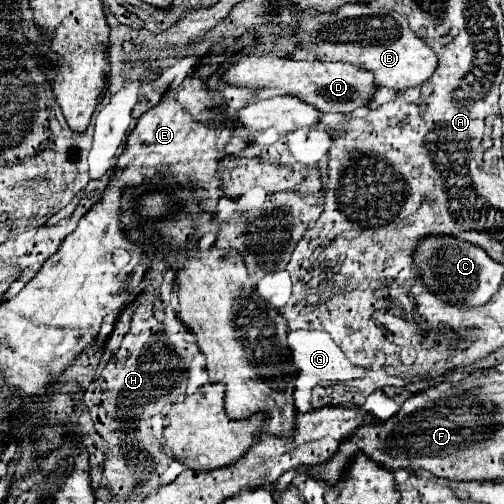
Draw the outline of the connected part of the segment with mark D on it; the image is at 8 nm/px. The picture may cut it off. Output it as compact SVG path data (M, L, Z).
M242 56L232 64L220 80L228 86L250 88L250 90L282 90L288 96L296 96L306 104L312 104L320 112L352 112L358 106L366 106L374 88L370 72L360 70L344 62L296 62L292 58L274 56Z

